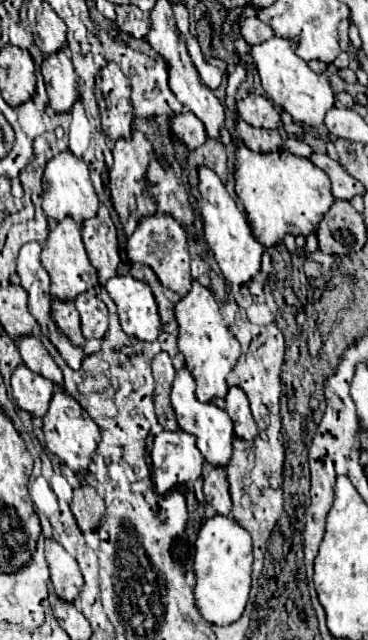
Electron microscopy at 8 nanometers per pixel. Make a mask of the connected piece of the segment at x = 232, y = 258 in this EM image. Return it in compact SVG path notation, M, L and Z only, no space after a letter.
M198 166L198 190L202 196L200 216L202 216L204 242L212 250L224 278L230 284L246 284L260 270L260 258L264 248L256 242L256 238L252 238L250 226L244 222L244 216L238 210L234 198L226 192L222 180L216 176L214 170L206 166Z

